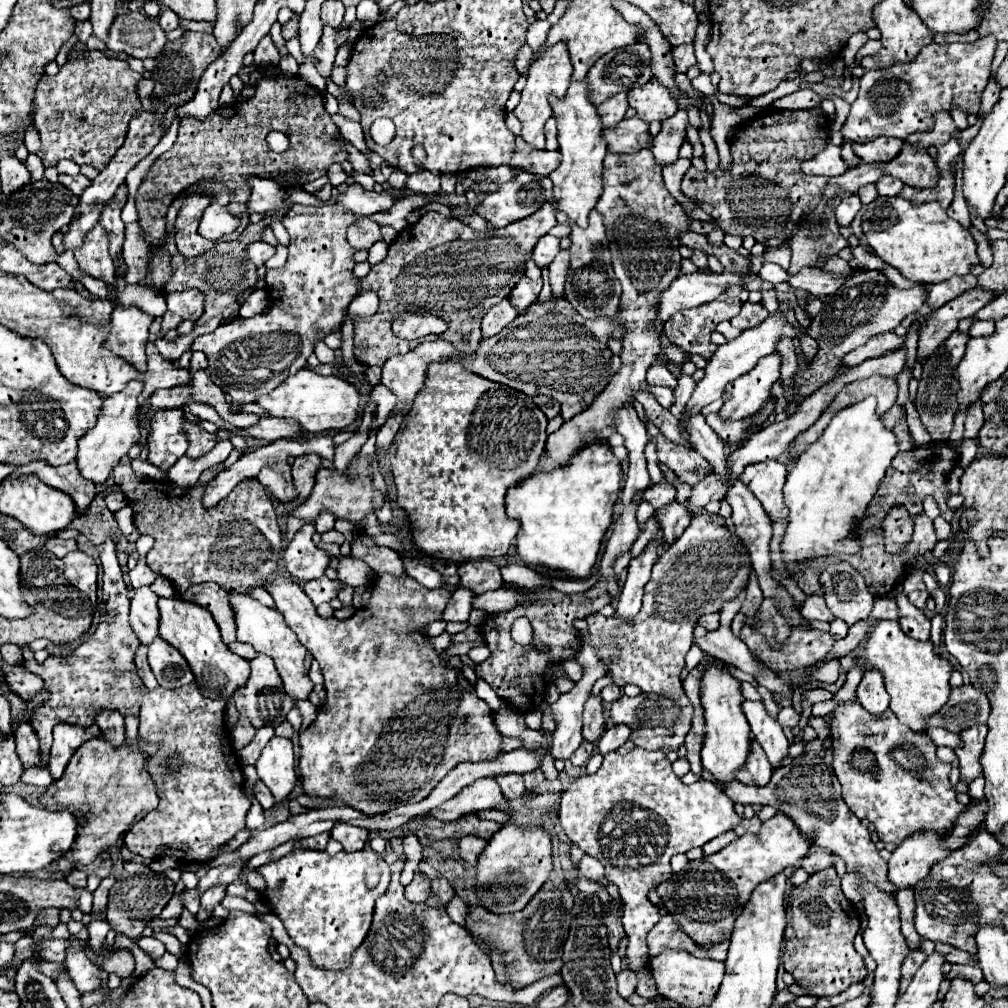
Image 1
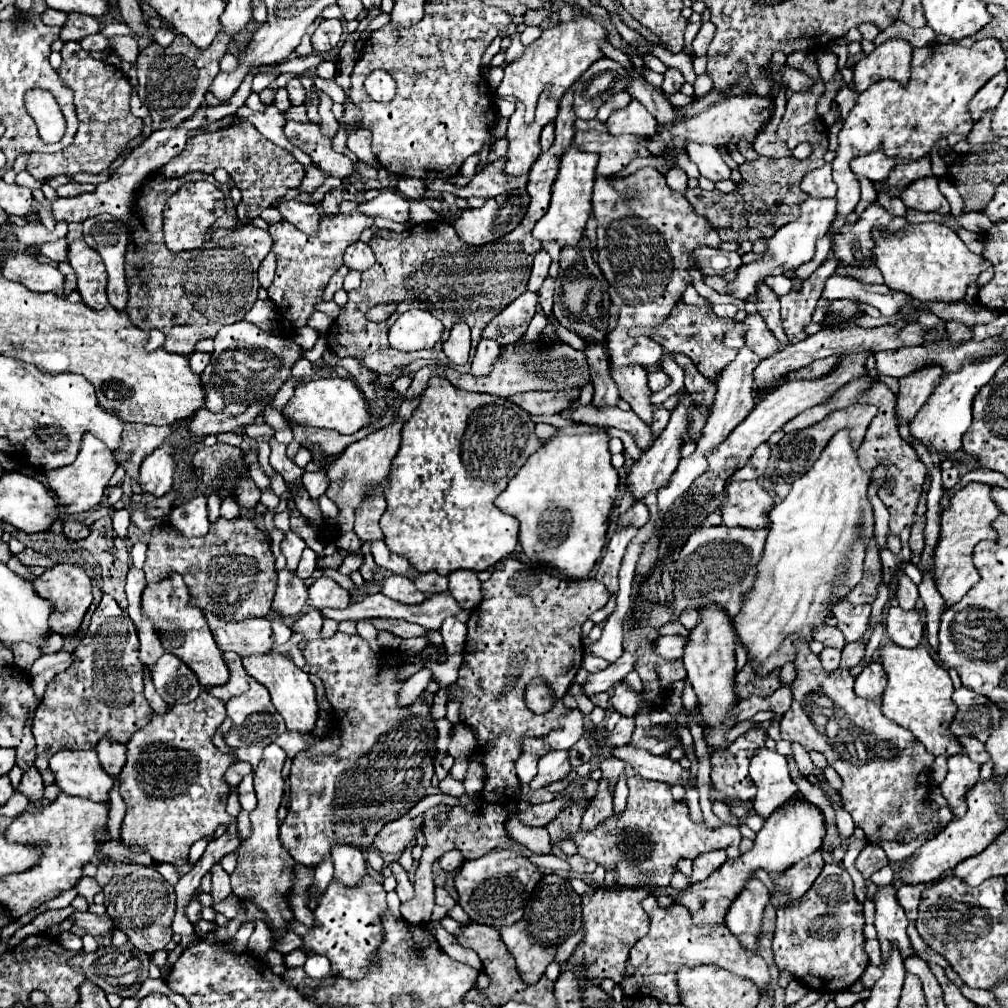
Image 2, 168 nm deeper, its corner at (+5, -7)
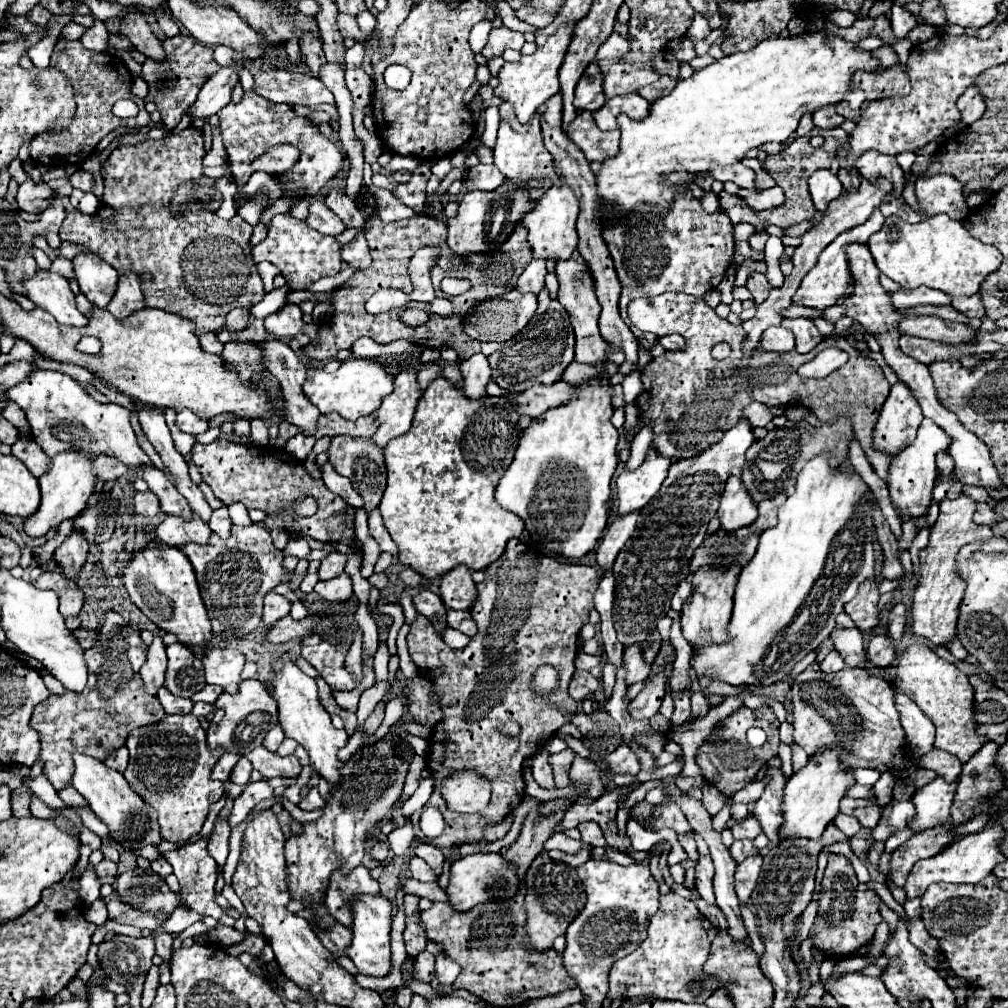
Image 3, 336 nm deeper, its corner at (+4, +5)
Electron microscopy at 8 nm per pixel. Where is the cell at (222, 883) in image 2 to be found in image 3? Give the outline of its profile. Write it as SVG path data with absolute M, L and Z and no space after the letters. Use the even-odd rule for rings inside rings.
M218 821L214 825L212 837L208 841L208 853L214 857L218 867L224 867L228 857L228 837L230 837L230 825L228 821Z

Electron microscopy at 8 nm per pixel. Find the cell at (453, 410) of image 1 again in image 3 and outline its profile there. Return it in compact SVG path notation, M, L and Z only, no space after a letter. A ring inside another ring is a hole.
M436 377L428 385L418 401L410 431L392 439L384 449L388 483L378 509L384 527L400 549L400 563L416 569L426 579L436 579L460 563L470 569L486 569L504 553L508 539L522 533L524 521L516 513L502 509L494 499L494 489L514 461L522 435L518 419L518 407L504 397L484 395L470 399L446 377Z

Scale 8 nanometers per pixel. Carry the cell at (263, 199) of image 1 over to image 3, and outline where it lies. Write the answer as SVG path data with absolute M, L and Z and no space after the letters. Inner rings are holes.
M310 197L306 223L308 227L324 235L340 235L344 231L344 223L340 223L340 217L336 217L334 211L330 211L318 197Z

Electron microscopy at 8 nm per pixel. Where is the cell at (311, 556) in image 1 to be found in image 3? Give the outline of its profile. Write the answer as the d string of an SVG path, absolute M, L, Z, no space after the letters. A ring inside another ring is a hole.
M270 591L264 599L264 617L262 617L262 627L268 629L272 623L276 623L276 619L282 619L290 613L292 601L288 601L284 595Z

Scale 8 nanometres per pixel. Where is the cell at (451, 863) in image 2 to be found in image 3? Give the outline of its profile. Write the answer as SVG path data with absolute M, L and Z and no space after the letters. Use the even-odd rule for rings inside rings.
M420 843L416 849L414 849L414 853L418 855L418 857L422 857L438 875L442 873L442 865L444 865L444 861L446 861L446 857L444 857L444 853L438 849L438 847L434 847L434 845L426 845L426 843Z

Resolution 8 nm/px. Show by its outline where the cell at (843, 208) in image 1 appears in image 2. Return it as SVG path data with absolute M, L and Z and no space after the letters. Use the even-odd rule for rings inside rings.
M981 39L975 41L973 47L961 47L957 43L947 43L947 45L929 45L929 47L919 47L913 49L913 61L911 61L911 81L907 87L901 87L897 81L879 81L873 83L867 91L863 91L857 99L857 105L851 109L847 121L843 123L843 129L839 133L839 149L837 157L833 161L833 181L837 183L837 215L845 217L849 215L855 205L859 203L859 181L851 173L851 159L859 155L873 153L877 149L883 149L889 159L895 159L895 163L909 163L915 159L921 159L923 155L929 155L931 149L937 145L939 139L951 135L951 133L961 133L967 135L973 127L971 115L967 111L967 105L971 97L999 71L1005 69L1005 51L1001 47L999 39Z

